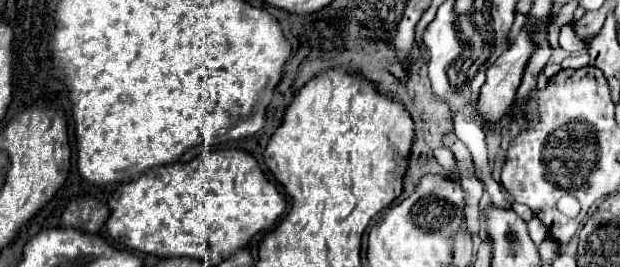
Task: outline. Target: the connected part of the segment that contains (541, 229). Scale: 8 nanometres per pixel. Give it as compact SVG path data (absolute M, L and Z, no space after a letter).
M530 219L528 221L528 233L530 233L530 237L532 237L532 241L536 243L536 245L540 245L544 239L546 239L546 227L542 225L542 223L538 223L538 219Z

